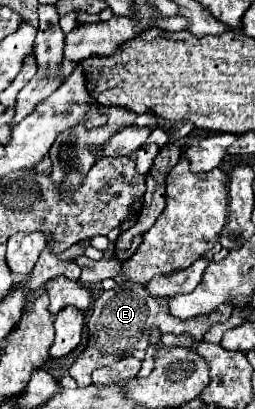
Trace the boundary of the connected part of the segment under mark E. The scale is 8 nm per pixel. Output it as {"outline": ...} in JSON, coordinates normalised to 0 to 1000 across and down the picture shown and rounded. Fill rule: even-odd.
{"outline":[[[506,689],[443,709],[412,709],[365,738],[341,782],[341,846],[294,875],[271,914],[302,929],[310,949],[333,949],[349,944],[357,910],[373,900],[514,870],[529,856],[569,856],[584,846],[584,822],[600,802],[616,802],[631,817],[749,817],[757,836],[780,836],[835,792],[890,787],[906,778],[906,758],[906,738],[882,738],[851,748],[835,768],[796,768],[788,778],[741,778],[741,787],[710,787],[710,778],[678,778],[678,768],[663,768],[663,724],[592,724],[561,694]]]}

